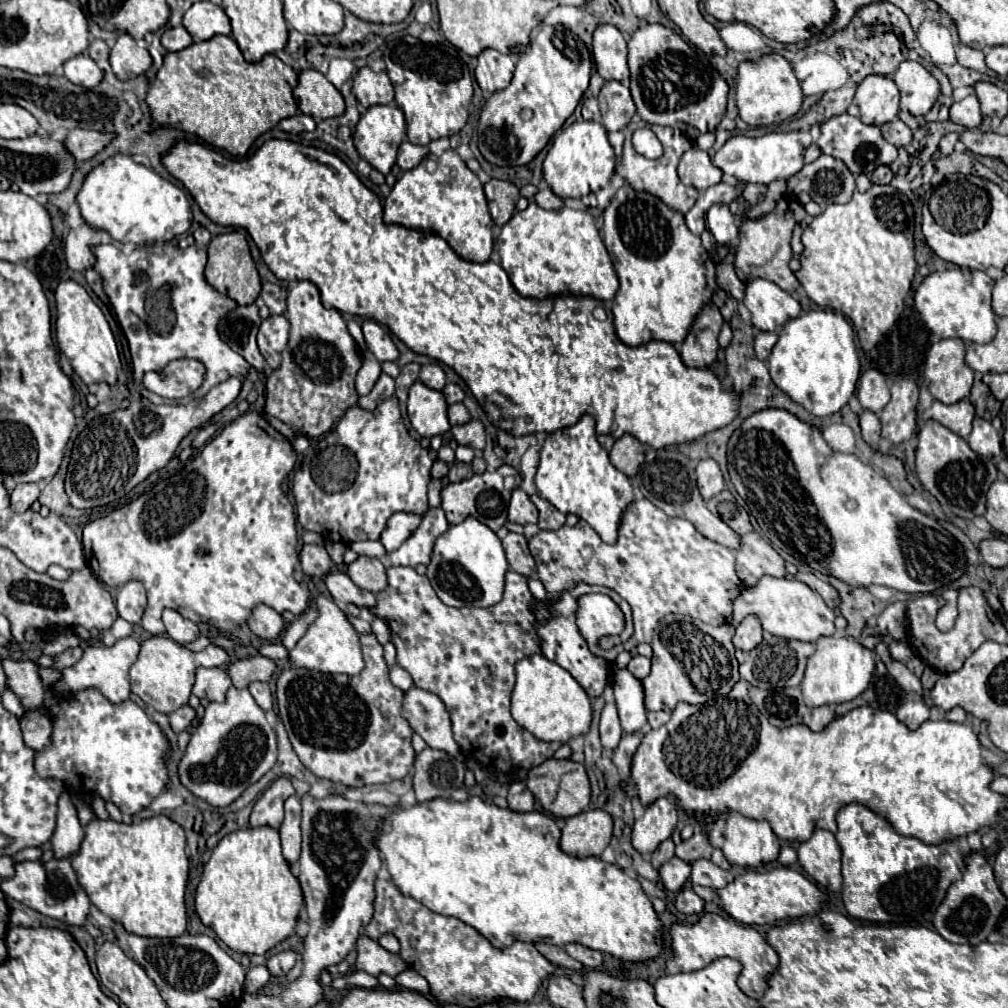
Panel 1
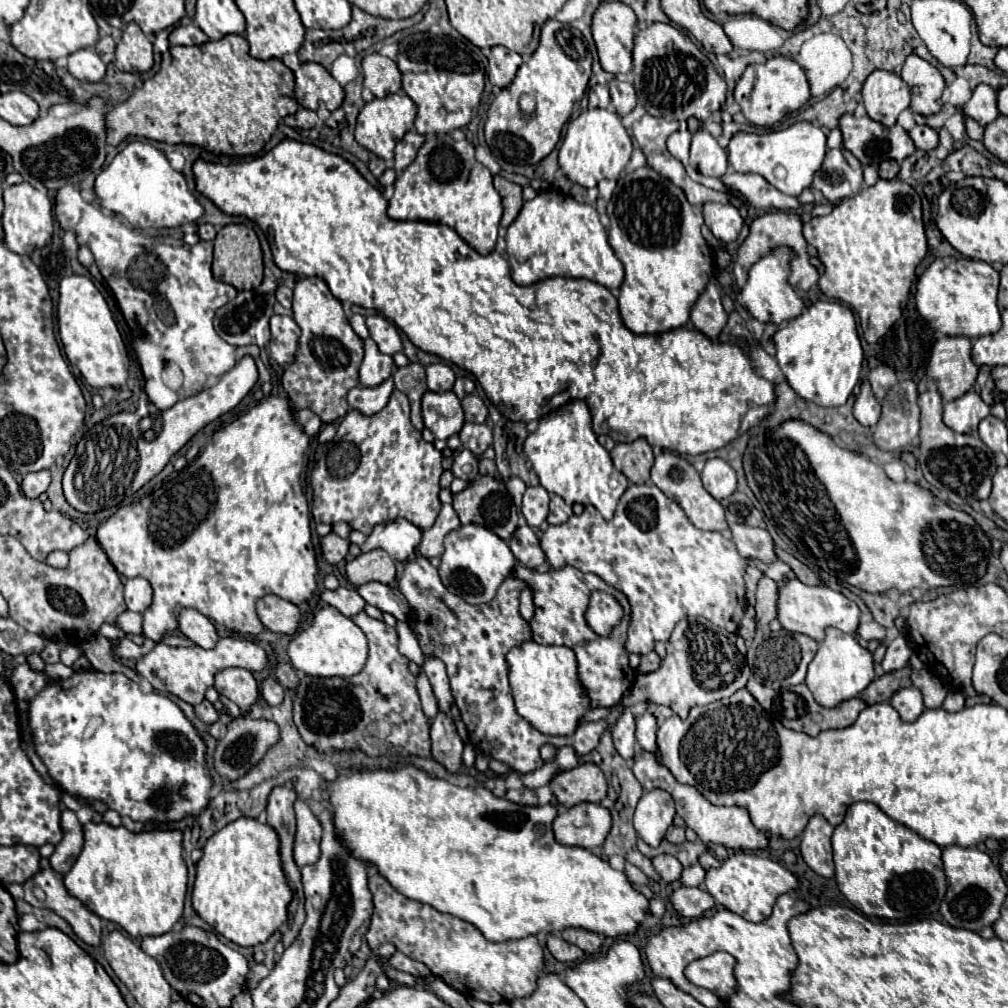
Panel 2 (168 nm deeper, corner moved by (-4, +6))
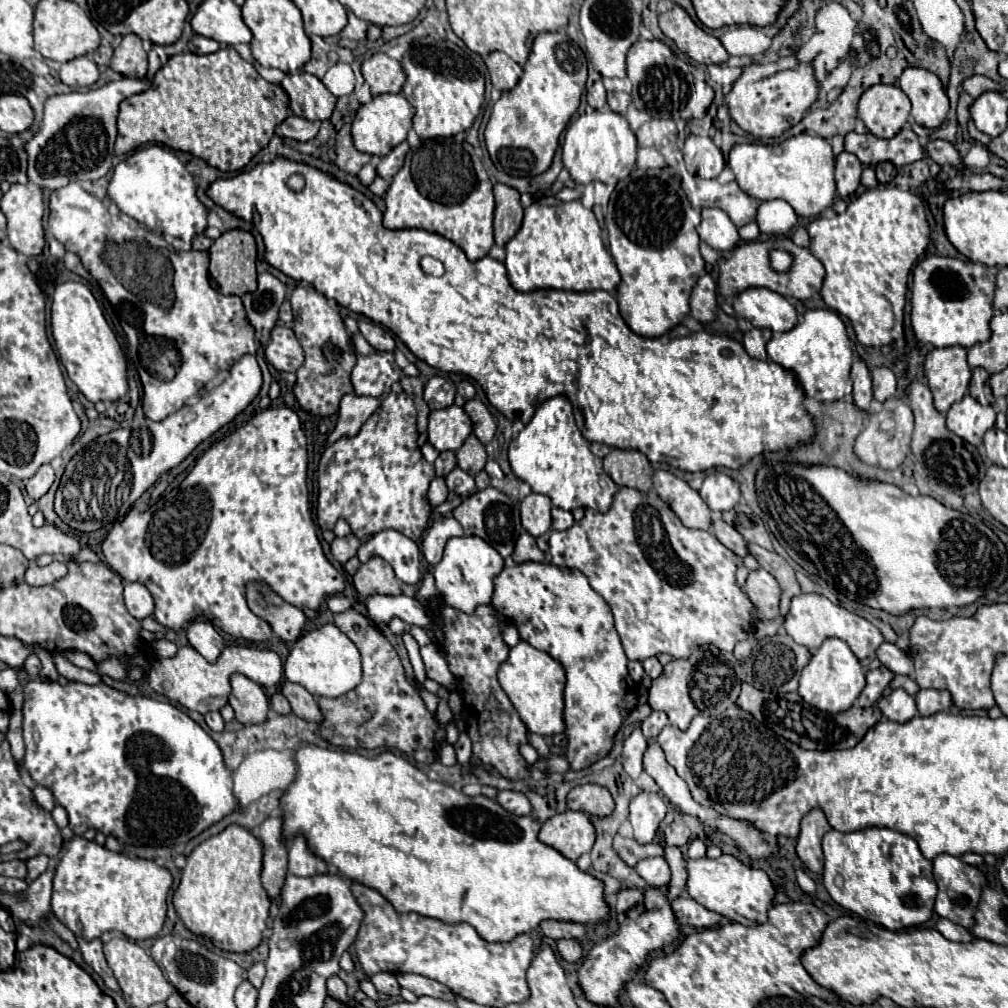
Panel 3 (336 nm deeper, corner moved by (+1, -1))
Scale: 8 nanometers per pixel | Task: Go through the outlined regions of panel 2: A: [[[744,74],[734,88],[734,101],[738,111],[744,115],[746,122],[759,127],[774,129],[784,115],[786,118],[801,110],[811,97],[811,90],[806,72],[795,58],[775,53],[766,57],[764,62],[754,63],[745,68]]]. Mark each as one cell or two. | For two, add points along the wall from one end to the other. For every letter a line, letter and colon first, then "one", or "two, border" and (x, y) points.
A: one

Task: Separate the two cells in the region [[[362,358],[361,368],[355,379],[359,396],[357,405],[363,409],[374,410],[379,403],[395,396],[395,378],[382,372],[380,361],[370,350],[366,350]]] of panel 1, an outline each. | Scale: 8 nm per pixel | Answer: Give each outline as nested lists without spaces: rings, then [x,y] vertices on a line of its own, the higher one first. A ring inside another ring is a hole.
[[[366,350],[362,354],[362,358],[361,368],[358,370],[355,379],[356,392],[359,397],[370,393],[376,384],[376,380],[379,379],[380,372],[382,372],[380,361],[376,359],[370,350]]]
[[[380,372],[374,388],[367,395],[359,397],[357,405],[360,405],[363,409],[374,410],[379,403],[392,396],[395,396],[395,378],[390,377],[387,373]]]

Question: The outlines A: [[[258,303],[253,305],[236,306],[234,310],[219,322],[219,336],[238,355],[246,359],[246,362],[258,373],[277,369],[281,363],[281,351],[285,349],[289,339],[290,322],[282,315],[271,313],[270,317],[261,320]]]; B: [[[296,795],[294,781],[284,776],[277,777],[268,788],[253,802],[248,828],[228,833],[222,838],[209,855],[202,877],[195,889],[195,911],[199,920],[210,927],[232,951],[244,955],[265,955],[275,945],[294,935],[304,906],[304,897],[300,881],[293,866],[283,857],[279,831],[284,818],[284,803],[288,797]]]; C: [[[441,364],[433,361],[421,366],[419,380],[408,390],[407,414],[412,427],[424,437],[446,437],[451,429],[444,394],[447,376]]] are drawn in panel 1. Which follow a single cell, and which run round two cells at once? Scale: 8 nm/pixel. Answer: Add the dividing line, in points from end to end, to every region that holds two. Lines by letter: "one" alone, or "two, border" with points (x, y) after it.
A: two, border (261, 320), (256, 334), (256, 344), (267, 366)
B: two, border (248, 826), (268, 825), (277, 829)
C: two, border (418, 380), (429, 386), (440, 392)

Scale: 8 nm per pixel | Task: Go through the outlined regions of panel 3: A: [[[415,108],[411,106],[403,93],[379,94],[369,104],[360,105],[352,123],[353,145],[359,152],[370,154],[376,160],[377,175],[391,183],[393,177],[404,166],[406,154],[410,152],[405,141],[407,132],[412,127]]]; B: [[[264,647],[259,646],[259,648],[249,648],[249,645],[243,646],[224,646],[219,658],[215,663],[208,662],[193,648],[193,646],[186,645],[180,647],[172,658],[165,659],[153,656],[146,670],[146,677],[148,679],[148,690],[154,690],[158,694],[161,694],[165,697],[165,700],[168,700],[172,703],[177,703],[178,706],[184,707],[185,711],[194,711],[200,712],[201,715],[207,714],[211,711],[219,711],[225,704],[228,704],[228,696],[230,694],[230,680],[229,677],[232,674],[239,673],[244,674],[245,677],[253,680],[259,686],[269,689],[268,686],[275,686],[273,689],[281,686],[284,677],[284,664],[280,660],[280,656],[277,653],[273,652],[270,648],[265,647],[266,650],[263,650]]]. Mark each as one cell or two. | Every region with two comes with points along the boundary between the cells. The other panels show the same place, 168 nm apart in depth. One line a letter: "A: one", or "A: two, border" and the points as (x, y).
A: two, border (404, 141), (395, 145), (385, 155), (376, 158)
B: one

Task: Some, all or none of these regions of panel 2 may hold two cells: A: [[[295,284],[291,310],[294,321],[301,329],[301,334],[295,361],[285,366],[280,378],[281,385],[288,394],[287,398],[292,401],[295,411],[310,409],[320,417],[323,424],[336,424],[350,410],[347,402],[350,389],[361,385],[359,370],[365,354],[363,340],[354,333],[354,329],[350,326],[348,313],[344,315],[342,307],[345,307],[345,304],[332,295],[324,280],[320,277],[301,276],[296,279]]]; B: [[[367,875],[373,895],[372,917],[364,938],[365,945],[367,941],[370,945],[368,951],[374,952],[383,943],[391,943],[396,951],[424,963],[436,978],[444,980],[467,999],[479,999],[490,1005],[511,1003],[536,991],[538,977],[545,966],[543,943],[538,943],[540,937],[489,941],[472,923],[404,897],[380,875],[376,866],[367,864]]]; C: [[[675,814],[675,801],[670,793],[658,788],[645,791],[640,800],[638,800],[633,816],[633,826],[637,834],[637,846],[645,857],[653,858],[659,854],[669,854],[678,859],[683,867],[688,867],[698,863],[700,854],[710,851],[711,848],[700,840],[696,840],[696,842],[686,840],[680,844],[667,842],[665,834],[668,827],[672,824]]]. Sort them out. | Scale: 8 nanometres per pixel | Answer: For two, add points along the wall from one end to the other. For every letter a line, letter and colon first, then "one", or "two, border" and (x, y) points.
A: one
B: one
C: two, border (664, 837), (659, 842), (659, 845), (655, 847), (650, 846), (641, 838), (637, 838)

